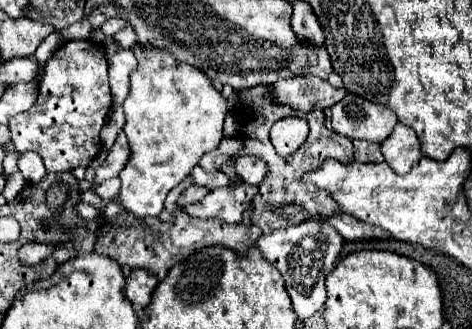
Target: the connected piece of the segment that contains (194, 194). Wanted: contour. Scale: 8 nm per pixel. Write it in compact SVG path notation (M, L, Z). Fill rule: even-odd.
M190 186L190 188L186 188L186 190L180 194L180 198L178 198L178 206L184 208L184 206L188 206L188 204L196 204L196 202L200 202L200 200L206 196L206 192L208 192L208 188Z

